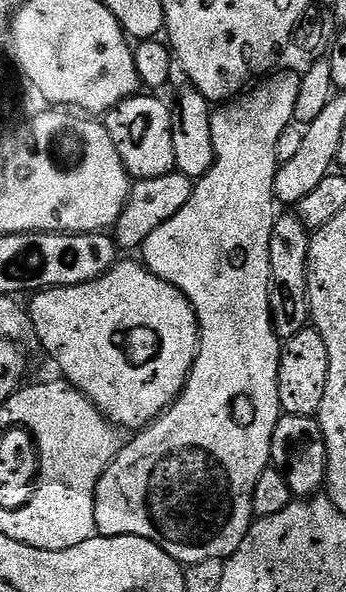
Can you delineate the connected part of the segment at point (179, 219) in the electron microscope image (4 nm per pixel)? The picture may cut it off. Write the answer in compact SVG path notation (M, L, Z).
M279 69L268 74L262 82L252 86L246 93L240 94L212 110L211 132L215 146L215 164L205 172L202 179L194 184L187 204L174 217L157 225L157 229L153 229L153 233L149 233L149 237L145 237L141 253L145 255L143 259L146 266L162 279L171 282L174 287L179 287L181 293L185 293L195 307L195 315L199 318L199 352L196 353L191 371L187 374L187 383L184 384L183 391L176 396L174 402L166 410L160 411L144 426L147 427L144 431L137 432L124 447L122 444L103 471L95 490L96 520L114 521L124 515L146 512L157 524L160 532L168 531L169 534L176 535L179 539L187 539L183 541L207 541L210 540L207 539L210 535L217 534L222 527L227 527L232 523L233 526L242 528L252 518L251 507L253 508L255 498L255 486L264 468L272 462L271 447L273 448L275 443L275 426L279 424L281 414L279 401L281 336L275 329L275 322L271 320L271 306L269 305L269 293L271 292L269 241L277 218L277 210L275 211L275 207L277 208L275 197L277 141L281 137L281 133L285 133L285 125L289 125L296 118L294 106L297 105L298 90L302 81L302 74L298 70L296 72L283 70Z

